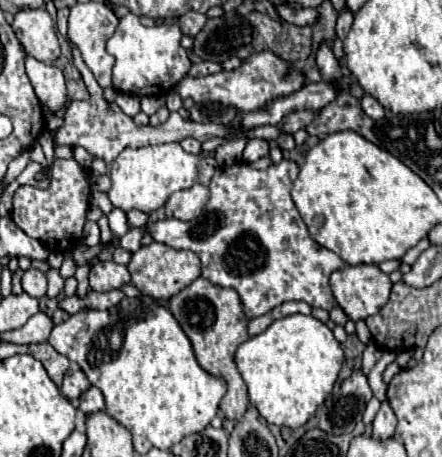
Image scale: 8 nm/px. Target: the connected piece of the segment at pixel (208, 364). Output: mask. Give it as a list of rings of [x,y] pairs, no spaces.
[[[197,278],[193,284],[183,288],[179,294],[175,294],[171,300],[171,314],[187,334],[187,338],[193,344],[195,358],[199,366],[227,382],[227,394],[223,396],[219,410],[225,414],[229,420],[241,420],[243,414],[247,412],[249,400],[247,400],[247,386],[233,362],[233,354],[241,342],[249,338],[247,334],[247,316],[243,312],[241,300],[235,290],[231,288],[219,288],[213,286],[211,282],[205,282],[205,278]]]

